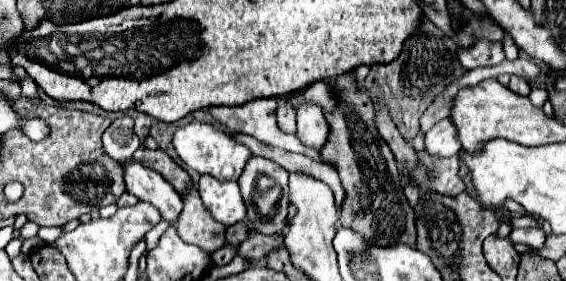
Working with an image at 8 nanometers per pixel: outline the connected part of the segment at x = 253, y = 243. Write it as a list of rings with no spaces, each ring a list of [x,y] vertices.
[[[283,232],[269,234],[269,236],[267,234],[255,234],[255,236],[249,236],[245,242],[241,242],[239,254],[245,256],[249,262],[257,262],[257,260],[265,258],[267,252],[271,252],[271,248],[281,248],[283,240],[285,240]]]

